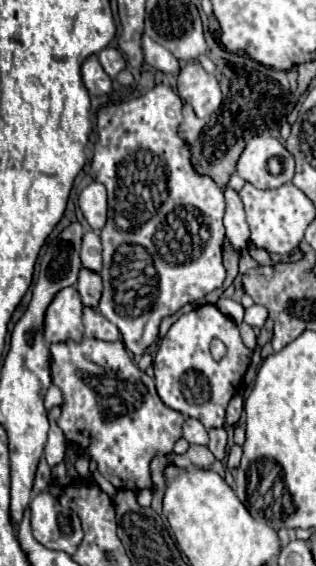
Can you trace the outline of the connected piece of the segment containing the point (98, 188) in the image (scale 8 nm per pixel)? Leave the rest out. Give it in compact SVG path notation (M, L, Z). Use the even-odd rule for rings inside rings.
M92 181L82 189L78 205L94 231L100 231L106 223L106 189L102 183Z

